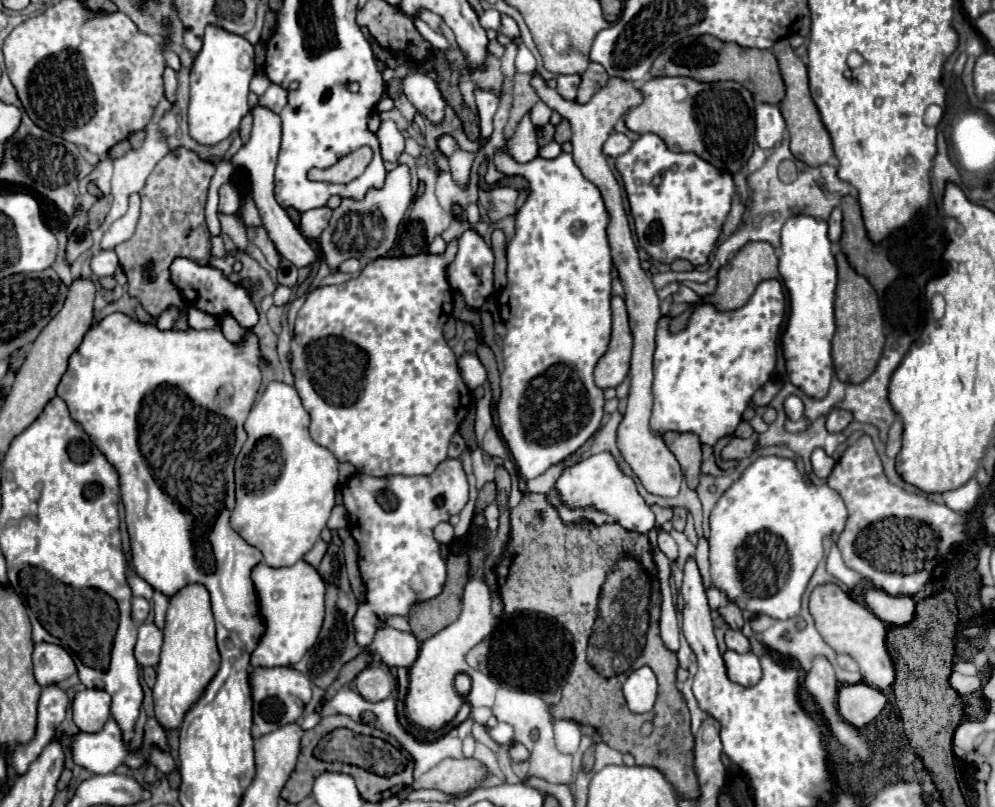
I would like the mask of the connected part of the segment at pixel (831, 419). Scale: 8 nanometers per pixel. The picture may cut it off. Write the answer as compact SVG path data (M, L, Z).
M836 408L826 416L826 430L828 432L842 432L850 422L852 422L852 414Z

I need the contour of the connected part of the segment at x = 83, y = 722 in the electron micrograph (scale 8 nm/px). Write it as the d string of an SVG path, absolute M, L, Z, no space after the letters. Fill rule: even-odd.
M82 690L74 698L74 722L82 732L100 732L110 718L110 696L104 690Z

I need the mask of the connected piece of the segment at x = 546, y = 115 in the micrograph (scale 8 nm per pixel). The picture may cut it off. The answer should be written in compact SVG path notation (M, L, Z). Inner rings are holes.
M538 102L538 104L532 108L532 112L530 112L532 124L534 124L536 128L540 128L540 126L548 124L548 120L550 120L550 114L552 114L552 110L550 110L550 108L548 108L544 102Z

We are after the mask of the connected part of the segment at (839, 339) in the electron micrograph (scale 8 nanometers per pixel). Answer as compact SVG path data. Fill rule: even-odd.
M842 252L836 254L836 264L838 264L838 288L836 288L836 304L834 304L836 334L832 342L832 360L840 382L860 384L872 374L884 348L882 314L874 288L864 276L854 272L854 268L848 264Z

